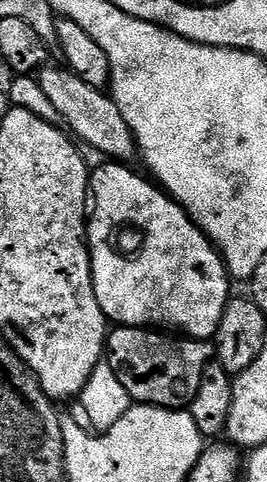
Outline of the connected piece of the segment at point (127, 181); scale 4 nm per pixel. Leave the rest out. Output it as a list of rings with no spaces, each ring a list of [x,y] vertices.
[[[115,161],[101,164],[91,172],[88,181],[88,252],[92,254],[94,293],[104,316],[116,325],[167,329],[190,339],[215,340],[230,298],[230,276],[212,240],[155,182],[135,175],[131,166]]]

